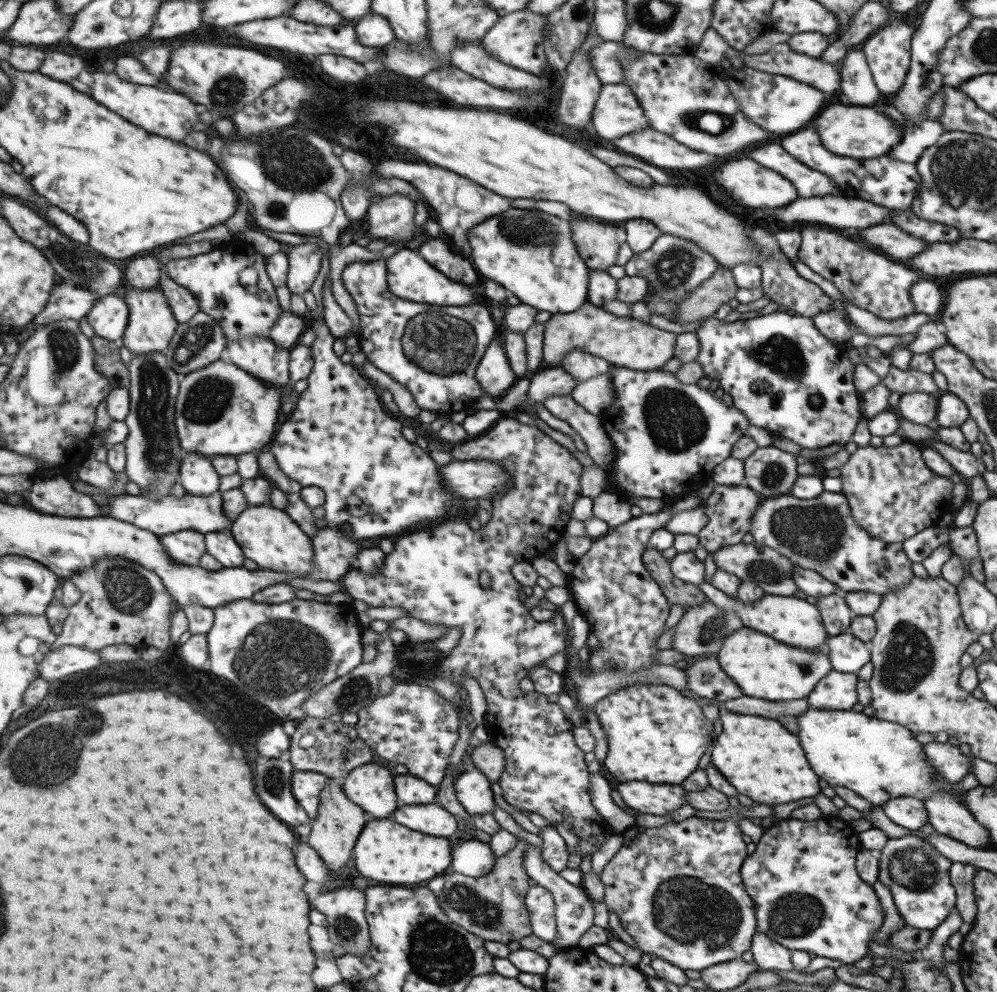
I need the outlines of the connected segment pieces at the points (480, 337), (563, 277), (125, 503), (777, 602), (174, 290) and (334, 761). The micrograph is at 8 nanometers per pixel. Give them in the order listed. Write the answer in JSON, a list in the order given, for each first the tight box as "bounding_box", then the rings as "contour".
[{"bounding_box":[342,261,497,412],"contour":[[[357,261],[357,262],[352,262],[344,271],[343,271],[343,276],[342,276],[344,285],[346,286],[346,289],[350,292],[350,295],[353,297],[353,300],[355,301],[355,304],[357,305],[358,312],[361,315],[362,319],[362,332],[357,334],[357,337],[360,339],[359,341],[359,346],[362,350],[362,352],[367,356],[367,360],[371,361],[377,368],[380,368],[383,370],[383,372],[388,372],[389,376],[392,376],[397,382],[400,382],[401,384],[404,384],[413,394],[415,397],[415,400],[417,401],[417,404],[423,409],[423,410],[431,410],[431,412],[459,412],[459,410],[464,410],[467,408],[467,406],[471,406],[471,404],[474,404],[475,398],[481,395],[487,395],[484,394],[482,390],[479,390],[480,386],[477,384],[476,378],[477,378],[477,366],[479,359],[482,358],[484,355],[484,351],[486,350],[486,347],[491,343],[491,340],[493,338],[497,337],[497,333],[495,330],[495,324],[491,321],[491,315],[489,314],[489,311],[487,308],[475,304],[473,302],[469,303],[468,305],[458,307],[458,306],[450,306],[450,307],[439,307],[437,305],[432,305],[432,304],[415,304],[415,302],[411,302],[409,300],[405,300],[403,298],[399,298],[398,296],[395,296],[395,293],[390,291],[390,284],[388,283],[388,268],[385,262],[376,262],[376,261]]]},{"bounding_box":[467,208,588,315],"contour":[[[509,208],[467,231],[473,266],[481,278],[510,290],[520,303],[551,315],[573,312],[587,301],[588,268],[571,237],[570,219],[535,209]]]},{"bounding_box":[102,490,233,537],"contour":[[[220,490],[209,496],[187,493],[181,498],[169,495],[163,500],[151,500],[144,495],[134,496],[125,493],[109,497],[109,504],[102,506],[102,515],[135,524],[138,528],[153,532],[159,537],[189,530],[201,532],[206,536],[208,533],[231,528],[233,524],[224,511],[224,496]]]},{"bounding_box":[697,582,827,650],"contour":[[[705,582],[697,585],[697,589],[703,592],[703,595],[713,606],[724,611],[733,611],[741,619],[743,627],[756,630],[783,644],[789,644],[789,646],[803,650],[818,650],[826,642],[827,634],[819,611],[813,604],[808,604],[805,599],[765,593],[759,601],[745,604],[737,600],[736,597],[729,597],[725,593],[717,591],[717,588]]]},{"bounding_box":[160,273,200,324],"contour":[[[168,273],[163,274],[160,286],[167,295],[167,300],[174,309],[175,318],[180,324],[189,322],[200,311],[197,297],[188,288],[177,284]]]},{"bounding_box":[289,717,375,780],"contour":[[[315,717],[300,720],[291,737],[289,759],[297,771],[321,771],[330,778],[343,780],[352,770],[373,762],[375,758],[374,750],[359,736],[358,730],[342,721]]]}]

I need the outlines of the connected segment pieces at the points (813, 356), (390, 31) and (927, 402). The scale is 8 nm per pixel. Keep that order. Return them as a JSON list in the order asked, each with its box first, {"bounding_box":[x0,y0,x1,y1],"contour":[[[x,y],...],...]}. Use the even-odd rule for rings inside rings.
[{"bounding_box":[694,311,861,450],"contour":[[[774,311],[745,320],[724,322],[711,316],[699,324],[694,334],[699,341],[699,354],[695,361],[702,368],[703,378],[717,380],[718,387],[729,394],[732,404],[746,416],[748,424],[775,436],[783,436],[807,450],[829,444],[841,444],[844,448],[850,441],[861,411],[859,394],[852,383],[855,364],[849,357],[851,349],[835,345],[819,334],[809,317]]]},{"bounding_box":[354,12,396,49],"contour":[[[373,12],[354,23],[358,38],[367,47],[381,49],[396,39],[394,28],[389,20]]]},{"bounding_box":[894,392,937,424],"contour":[[[924,392],[901,394],[894,412],[913,424],[929,424],[936,413],[937,397]]]}]

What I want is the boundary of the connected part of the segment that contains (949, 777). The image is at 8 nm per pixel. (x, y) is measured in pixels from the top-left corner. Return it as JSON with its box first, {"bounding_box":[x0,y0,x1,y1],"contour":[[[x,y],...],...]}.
{"bounding_box":[922,741,971,783],"contour":[[[933,741],[922,745],[922,749],[928,763],[931,763],[936,773],[946,781],[957,783],[970,770],[971,756],[963,755],[958,747],[950,743]]]}

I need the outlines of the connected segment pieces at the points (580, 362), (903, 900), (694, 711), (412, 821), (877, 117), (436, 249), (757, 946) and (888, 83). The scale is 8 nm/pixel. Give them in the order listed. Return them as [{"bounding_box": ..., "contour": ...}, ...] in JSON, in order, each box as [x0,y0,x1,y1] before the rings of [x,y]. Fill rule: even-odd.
[{"bounding_box":[560,350,611,383],"contour":[[[570,350],[562,358],[560,367],[578,383],[600,374],[607,374],[611,365],[606,360],[582,350]]]},{"bounding_box":[876,834,956,930],"contour":[[[911,834],[888,838],[876,855],[879,865],[877,880],[888,888],[904,924],[919,930],[933,930],[939,926],[954,908],[956,899],[948,875],[952,862],[941,856],[931,843]]]},{"bounding_box":[591,681,714,785],"contour":[[[649,681],[633,683],[604,696],[591,709],[596,714],[608,744],[606,757],[601,762],[613,780],[619,783],[635,780],[649,784],[679,785],[698,768],[699,758],[714,740],[712,722],[703,717],[701,707],[693,696],[681,693],[669,685]]]},{"bounding_box":[393,804,461,838],"contour":[[[435,804],[401,806],[399,812],[395,812],[393,820],[413,830],[427,832],[429,836],[443,836],[443,838],[450,837],[461,826],[450,812]]]},{"bounding_box":[813,103,900,158],"contour":[[[843,103],[827,106],[813,120],[815,133],[819,135],[821,146],[831,154],[848,156],[849,158],[875,158],[887,154],[893,146],[900,142],[898,123],[877,113],[872,107],[851,106]]]},{"bounding_box":[418,238,479,288],"contour":[[[431,238],[429,242],[423,243],[418,251],[423,252],[427,260],[431,260],[433,268],[439,268],[439,272],[447,272],[451,280],[459,280],[471,288],[476,286],[475,282],[479,280],[479,276],[473,270],[473,266],[465,258],[461,258],[457,252],[449,250],[449,246],[443,244],[441,240]]]},{"bounding_box":[750,932,791,970],"contour":[[[756,932],[750,942],[750,951],[758,970],[791,970],[790,950],[777,944],[763,933]]]},{"bounding_box":[860,17,916,94],"contour":[[[896,17],[896,20],[889,20],[863,42],[860,52],[863,52],[873,83],[881,94],[897,92],[903,85],[910,64],[909,41],[916,28],[915,24],[906,24]]]}]

